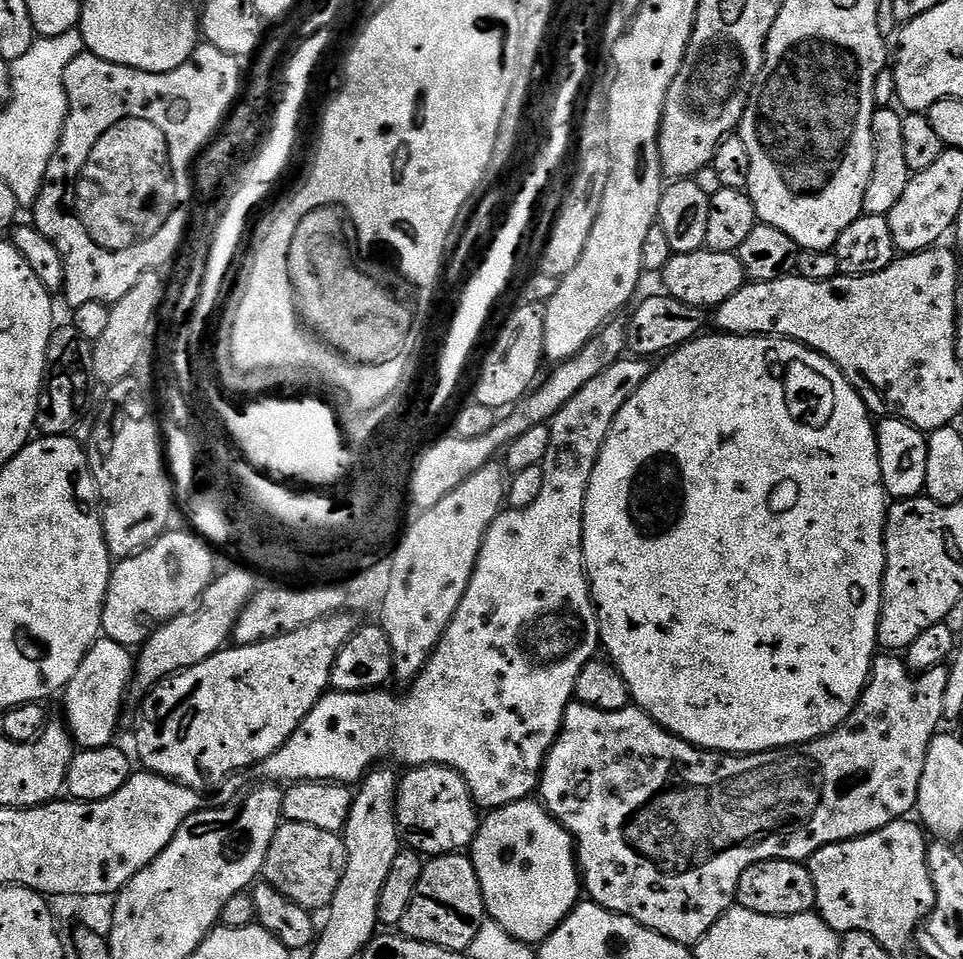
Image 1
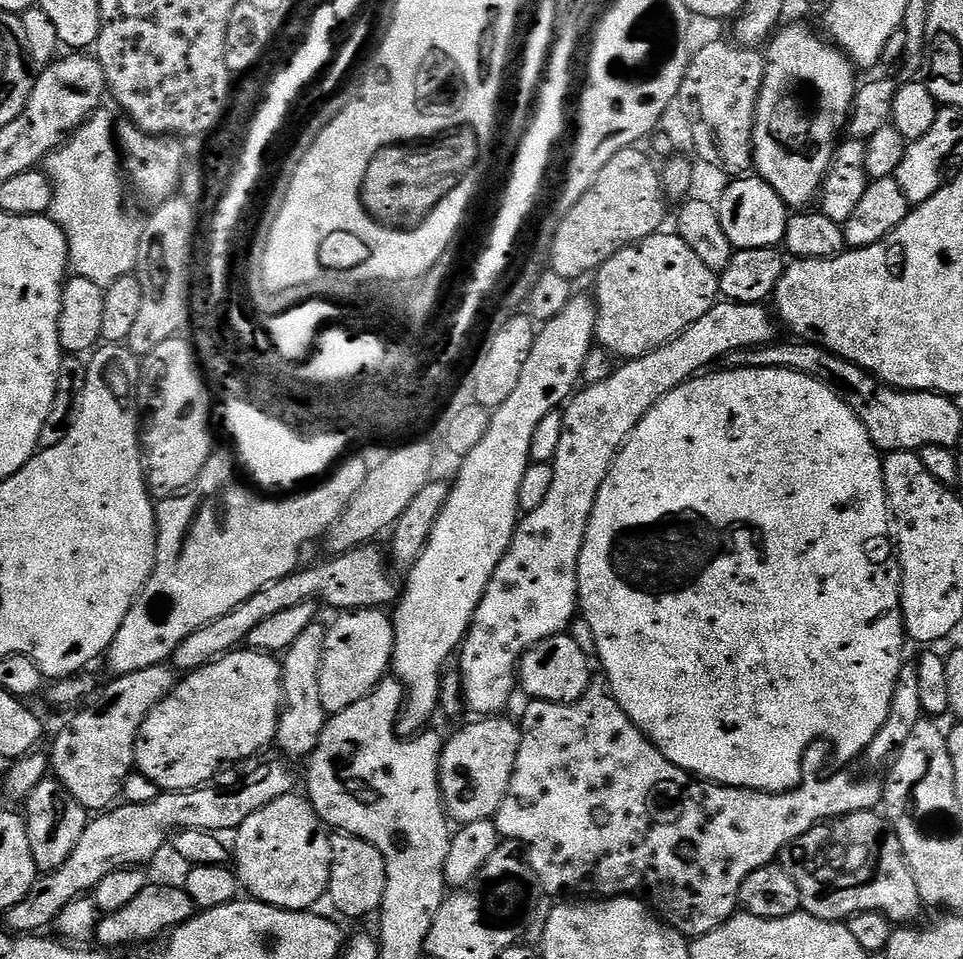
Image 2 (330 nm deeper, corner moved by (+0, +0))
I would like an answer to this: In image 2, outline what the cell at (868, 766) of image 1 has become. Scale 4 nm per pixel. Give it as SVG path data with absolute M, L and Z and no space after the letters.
M603 674L593 675L592 683L588 685L588 688L582 694L582 698L578 698L574 702L569 704L555 704L554 702L546 702L545 700L532 700L528 702L528 705L524 708L524 720L519 721L520 733L522 734L522 746L518 750L518 762L514 766L514 774L510 778L510 790L506 794L506 798L502 802L502 806L496 811L494 817L496 822L496 829L499 830L501 837L505 841L515 842L517 845L524 844L522 847L522 855L525 860L528 861L529 866L534 870L536 879L540 882L540 887L545 893L548 892L552 896L560 896L563 892L577 892L577 897L580 898L611 898L614 896L626 896L629 894L635 894L639 899L643 900L645 904L649 905L653 912L660 917L664 923L668 924L672 928L676 928L680 931L683 936L689 938L695 938L697 936L705 936L710 934L710 930L714 930L720 924L725 924L727 920L734 915L738 908L738 897L740 894L740 887L742 882L746 878L750 878L750 874L754 874L754 870L759 868L765 868L767 864L773 863L779 857L780 853L784 851L784 848L790 842L794 842L802 834L806 834L811 828L816 828L819 824L825 822L831 822L833 820L840 819L841 816L849 816L855 812L871 812L881 807L884 799L884 784L881 781L876 780L855 780L854 777L848 773L848 770L836 770L833 776L828 776L825 780L811 780L811 778L805 779L796 788L793 788L791 792L759 792L753 788L731 788L725 784L714 784L706 780L699 779L692 775L691 772L684 772L678 766L674 766L674 762L670 762L661 752L644 737L644 732L638 730L638 726L634 726L632 719L626 715L622 710L622 706L618 706L618 702L613 698L611 691L608 687L608 677Z

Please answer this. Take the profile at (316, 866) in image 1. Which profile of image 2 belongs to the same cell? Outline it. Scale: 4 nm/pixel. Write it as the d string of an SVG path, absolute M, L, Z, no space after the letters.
M289 794L262 806L262 810L250 814L250 818L246 818L246 822L235 829L234 871L241 889L251 899L261 900L272 908L285 908L287 912L307 912L315 909L320 899L325 899L330 882L332 851L329 833L318 813L312 809L312 803L303 795L296 795Z

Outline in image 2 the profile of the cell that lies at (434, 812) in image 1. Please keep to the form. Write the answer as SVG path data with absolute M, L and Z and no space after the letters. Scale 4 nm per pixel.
M497 714L473 719L473 724L458 729L452 737L444 740L444 748L440 752L440 793L444 799L445 812L457 825L493 819L510 790L510 778L518 762L522 734L519 723L515 719L507 720L506 717L507 715Z

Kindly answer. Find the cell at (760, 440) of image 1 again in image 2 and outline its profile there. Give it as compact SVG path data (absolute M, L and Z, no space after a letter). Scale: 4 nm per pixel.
M728 368L724 372L708 370L687 380L682 386L670 390L659 402L638 422L638 426L624 441L624 447L616 455L610 474L606 474L606 482L598 490L598 498L594 502L594 510L590 514L590 522L586 530L584 545L580 551L578 562L578 590L580 591L579 615L590 622L590 630L594 630L596 656L602 667L603 675L608 677L608 687L613 698L622 706L622 710L644 732L648 739L674 766L684 772L714 784L725 784L731 788L753 788L759 792L791 792L805 779L804 751L815 740L829 740L832 743L832 756L837 765L848 766L855 756L863 757L868 751L870 742L874 742L874 734L882 730L882 722L886 722L886 714L890 714L890 702L894 698L894 686L898 682L900 668L906 662L904 644L904 616L900 612L900 562L894 555L894 544L890 539L890 513L888 511L888 495L884 489L884 461L870 434L866 434L866 426L846 406L844 399L830 386L818 382L801 372L785 368Z

